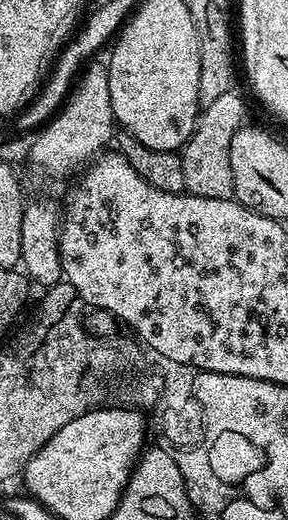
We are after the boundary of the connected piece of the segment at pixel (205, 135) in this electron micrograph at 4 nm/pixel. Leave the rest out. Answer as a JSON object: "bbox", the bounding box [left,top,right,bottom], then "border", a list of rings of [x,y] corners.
{"bbox":[180,91,246,199],"border":[[[230,91],[219,95],[215,103],[204,106],[197,118],[193,133],[180,150],[183,163],[183,183],[185,192],[203,199],[230,199],[233,197],[233,176],[231,175],[231,139],[235,131],[246,124],[245,101]]]}

